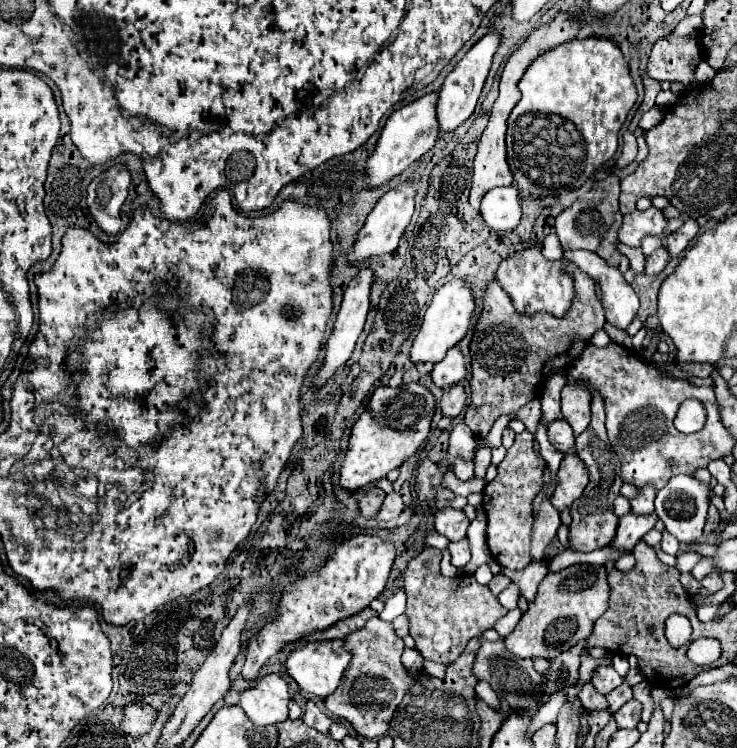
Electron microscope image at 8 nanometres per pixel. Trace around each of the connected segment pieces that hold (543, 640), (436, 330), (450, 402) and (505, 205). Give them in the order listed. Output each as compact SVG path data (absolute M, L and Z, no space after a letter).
M574 564L558 572L548 572L548 576L540 582L534 602L528 604L528 610L522 614L518 626L504 638L506 650L520 658L546 658L552 660L578 644L580 640L586 640L594 628L594 622L602 612L608 608L608 582L606 582L606 568L604 566L592 566L592 564Z
M466 280L446 282L434 294L432 304L426 310L422 328L420 328L414 344L412 344L412 350L410 350L410 360L414 364L418 364L418 362L440 362L446 356L448 348L456 346L468 334L474 314L476 314L476 296L474 296L472 286Z
M454 384L452 388L446 390L442 402L440 402L440 408L442 408L442 414L444 416L460 416L462 410L466 408L466 390L464 390L464 384Z
M514 186L490 190L480 204L480 214L490 230L514 230L520 222L522 210L518 202L518 190Z

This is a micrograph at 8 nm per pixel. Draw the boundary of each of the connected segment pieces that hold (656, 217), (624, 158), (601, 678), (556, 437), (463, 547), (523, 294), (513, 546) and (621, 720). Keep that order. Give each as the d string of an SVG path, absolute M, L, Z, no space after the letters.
M648 208L644 212L634 210L632 214L624 216L624 224L618 232L618 240L626 246L640 246L642 238L646 236L660 236L666 232L668 218L658 208Z
M624 132L624 146L622 146L622 154L616 160L618 168L626 168L638 154L638 144L636 144L636 136L632 132Z
M598 666L596 674L592 678L592 684L598 692L608 694L610 690L614 690L616 686L620 686L624 682L624 678L612 668L612 666Z
M556 420L548 428L548 440L558 452L568 454L574 448L576 436L574 436L574 430L570 428L570 424L566 424L564 420Z
M468 538L460 540L460 542L450 542L448 550L452 554L452 564L456 568L464 568L470 562L470 546L468 546Z
M536 244L528 250L516 252L512 256L508 256L498 272L496 272L496 280L502 286L502 290L512 298L514 308L526 316L532 316L536 312L548 312L556 318L564 316L570 310L572 304L572 296L574 296L574 286L572 286L572 278L568 274L562 272L562 262L550 262L542 256L542 246Z
M516 434L514 446L508 450L506 458L498 464L498 476L484 488L484 510L488 514L486 544L500 566L510 570L520 570L530 564L530 542L532 542L532 500L542 488L542 470L544 460L538 458L532 450L532 434Z
M630 700L626 702L618 712L612 714L612 718L616 720L618 728L636 728L641 720L642 706L638 700Z

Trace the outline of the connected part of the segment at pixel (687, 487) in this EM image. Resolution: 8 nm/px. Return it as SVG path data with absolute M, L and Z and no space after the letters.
M674 476L662 490L656 494L656 514L662 518L666 530L684 544L696 544L702 540L702 528L708 512L708 486L698 482L694 476Z

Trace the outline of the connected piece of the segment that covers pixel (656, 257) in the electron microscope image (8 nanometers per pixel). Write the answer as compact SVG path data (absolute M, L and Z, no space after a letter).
M660 246L658 250L654 250L654 252L646 258L646 274L648 274L648 276L658 274L660 270L664 270L664 266L668 264L668 260L670 260L668 248L666 248L666 246Z

